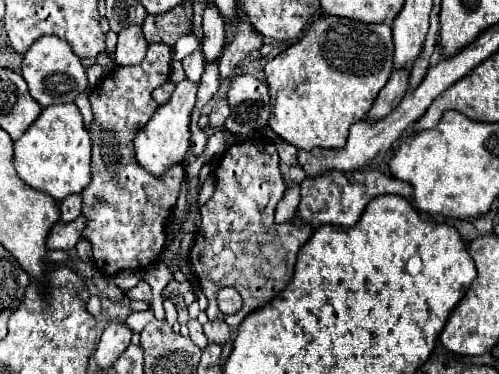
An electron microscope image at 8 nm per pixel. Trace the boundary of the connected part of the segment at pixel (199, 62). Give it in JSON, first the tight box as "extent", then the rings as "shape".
{"extent":[183,49,205,85],"shape":[[[197,49],[195,53],[191,53],[191,55],[187,55],[187,57],[183,59],[183,69],[185,69],[185,77],[187,77],[191,83],[199,85],[199,79],[201,79],[203,69],[205,69],[205,57],[203,57],[201,49]]]}

